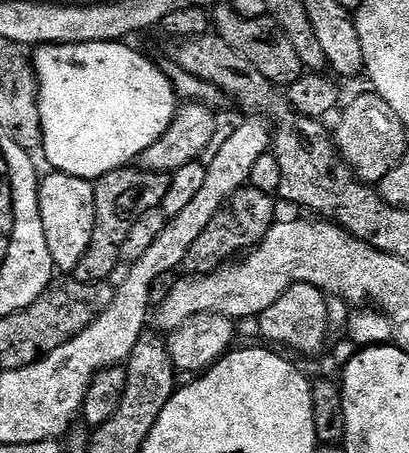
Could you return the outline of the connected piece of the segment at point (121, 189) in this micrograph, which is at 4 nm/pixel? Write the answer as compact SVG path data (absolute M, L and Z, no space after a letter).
M130 164L115 172L107 172L96 179L95 192L95 228L93 239L83 256L79 274L87 282L103 282L109 279L111 272L121 261L121 245L131 232L131 224L143 216L143 212L156 210L163 196L167 196L170 175L156 174L153 170L143 170Z

